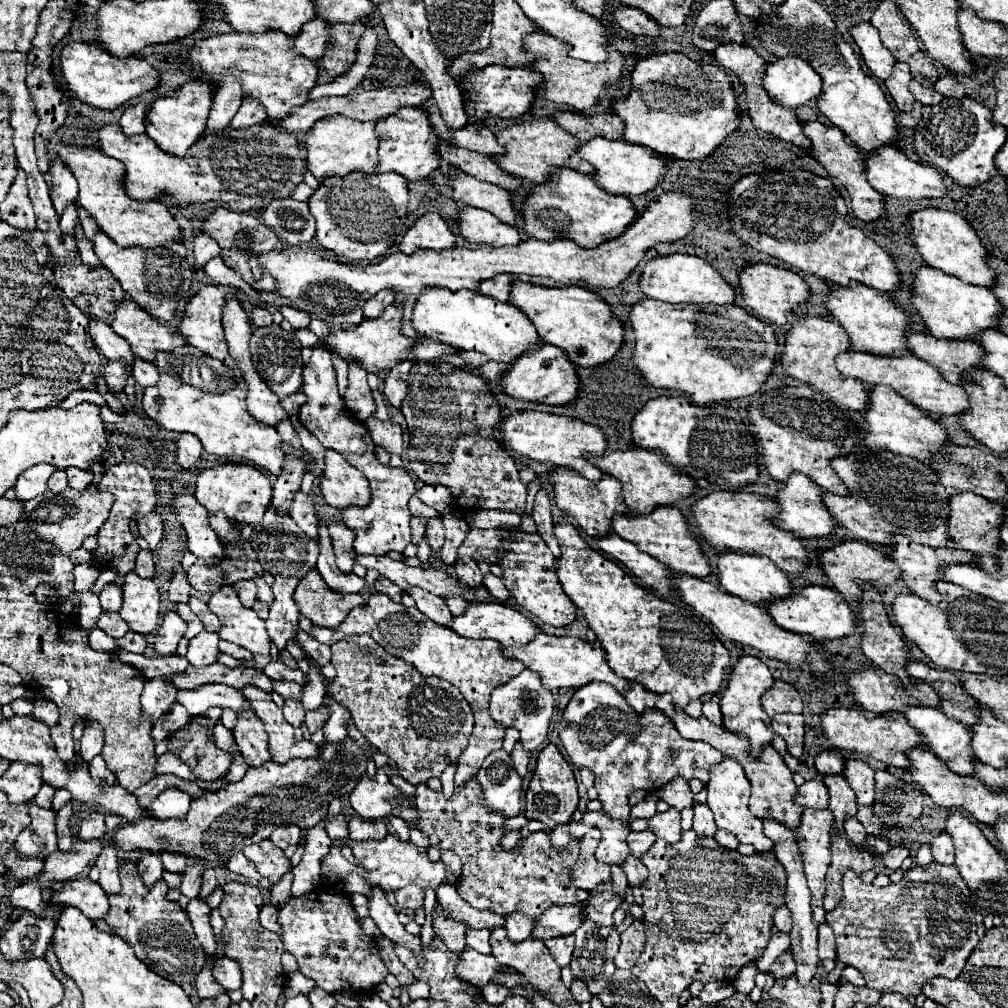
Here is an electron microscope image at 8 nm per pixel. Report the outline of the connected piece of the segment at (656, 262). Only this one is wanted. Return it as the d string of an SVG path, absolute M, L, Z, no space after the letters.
M662 255L646 261L638 289L650 297L650 299L660 299L666 303L732 303L734 301L734 289L716 273L712 265L708 265L704 259L696 255Z

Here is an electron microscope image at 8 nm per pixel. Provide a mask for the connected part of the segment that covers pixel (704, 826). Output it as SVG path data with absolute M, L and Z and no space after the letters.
M704 803L704 805L694 805L694 831L698 837L714 837L716 833L716 823L714 823L714 815L712 809Z

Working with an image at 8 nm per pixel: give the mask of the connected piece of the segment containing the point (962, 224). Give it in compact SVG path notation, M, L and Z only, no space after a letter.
M920 209L908 215L910 223L910 235L914 239L914 245L918 247L924 261L936 269L946 271L948 275L954 275L962 279L964 283L990 287L994 281L994 271L986 263L986 249L982 247L976 231L970 227L966 219L962 219L958 213L950 213L944 209Z

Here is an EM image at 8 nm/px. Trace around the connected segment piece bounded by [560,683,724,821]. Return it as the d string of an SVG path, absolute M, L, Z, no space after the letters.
M588 683L572 695L562 715L560 741L574 767L594 773L594 787L602 803L602 813L620 821L630 819L628 797L632 791L660 789L676 777L686 781L700 779L706 783L708 767L719 764L724 758L706 742L680 737L674 723L662 711L632 711L624 697L608 683Z

